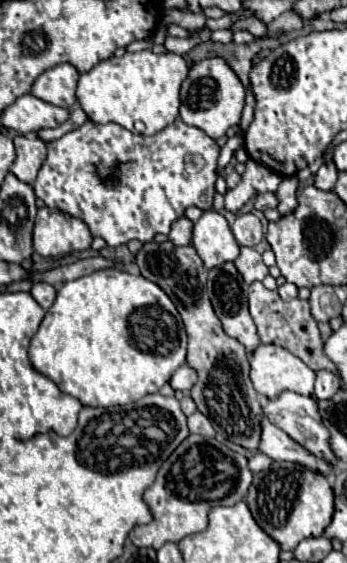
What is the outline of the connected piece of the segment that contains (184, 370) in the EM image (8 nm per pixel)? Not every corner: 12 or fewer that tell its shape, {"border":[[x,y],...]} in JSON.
{"border":[[180,366],[170,386],[174,390],[190,390],[194,386],[194,370]]}

